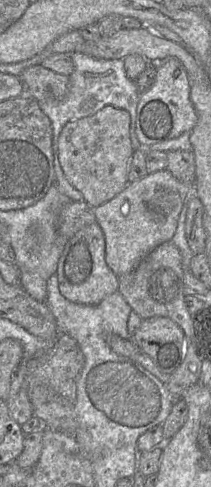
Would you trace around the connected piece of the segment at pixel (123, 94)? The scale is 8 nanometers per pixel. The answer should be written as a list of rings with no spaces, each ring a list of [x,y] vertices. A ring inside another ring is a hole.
[[[76,52],[72,54],[74,70],[69,75],[69,87],[67,94],[63,99],[56,102],[38,102],[42,111],[49,117],[52,123],[53,138],[52,151],[55,172],[55,185],[71,201],[84,201],[80,191],[70,184],[65,177],[59,162],[58,137],[62,128],[72,120],[92,115],[106,106],[112,106],[126,110],[130,115],[130,139],[136,148],[142,148],[139,145],[136,136],[136,114],[137,104],[140,94],[135,81],[129,79],[126,75],[123,59],[98,59],[87,54]],[[90,99],[96,100],[96,105],[88,107]]]

